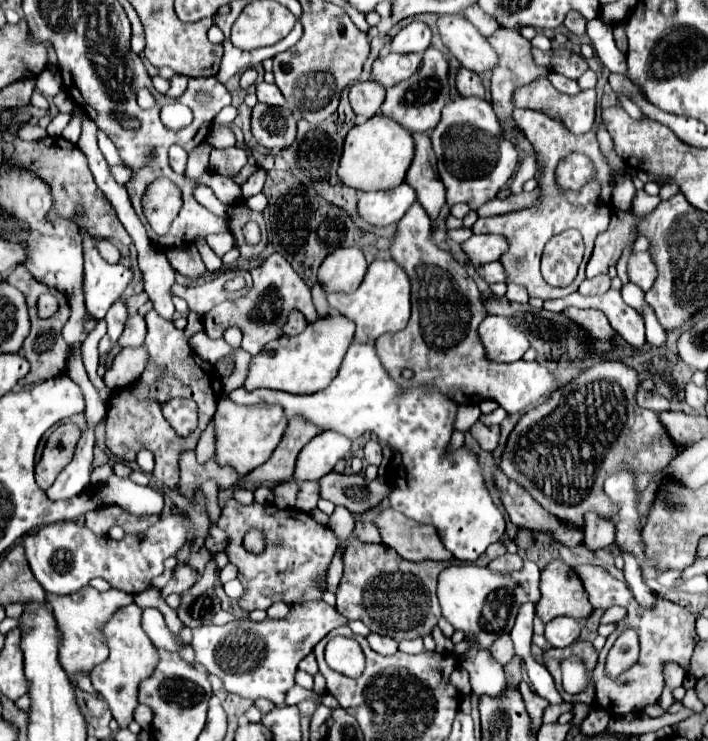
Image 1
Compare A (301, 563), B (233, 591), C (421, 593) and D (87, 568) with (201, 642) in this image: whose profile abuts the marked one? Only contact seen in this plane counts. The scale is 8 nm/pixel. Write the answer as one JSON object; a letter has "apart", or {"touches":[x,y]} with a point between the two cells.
{"A":{"touches":[305,601]},"B":"apart","C":{"touches":[341,614]},"D":"apart"}

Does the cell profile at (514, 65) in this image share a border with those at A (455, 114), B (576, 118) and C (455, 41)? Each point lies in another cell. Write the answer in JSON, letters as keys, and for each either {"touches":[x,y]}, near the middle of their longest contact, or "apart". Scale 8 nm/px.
{"A":{"touches":[501,126]},"B":{"touches":[522,86]},"C":{"touches":[496,53]}}

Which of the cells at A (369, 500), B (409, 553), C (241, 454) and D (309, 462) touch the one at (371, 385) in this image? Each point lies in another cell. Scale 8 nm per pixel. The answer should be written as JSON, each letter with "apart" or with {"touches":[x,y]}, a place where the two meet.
{"A":{"touches":[390,486]},"B":{"touches":[425,524]},"C":{"touches":[265,402]},"D":{"touches":[339,432]}}

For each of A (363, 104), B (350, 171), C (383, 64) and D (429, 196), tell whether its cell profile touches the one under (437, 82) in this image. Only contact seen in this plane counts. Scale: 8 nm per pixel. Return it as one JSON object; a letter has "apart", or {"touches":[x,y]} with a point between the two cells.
{"A":{"touches":[383,101]},"B":{"touches":[396,121]},"C":{"touches":[410,76]},"D":{"touches":[420,132]}}

